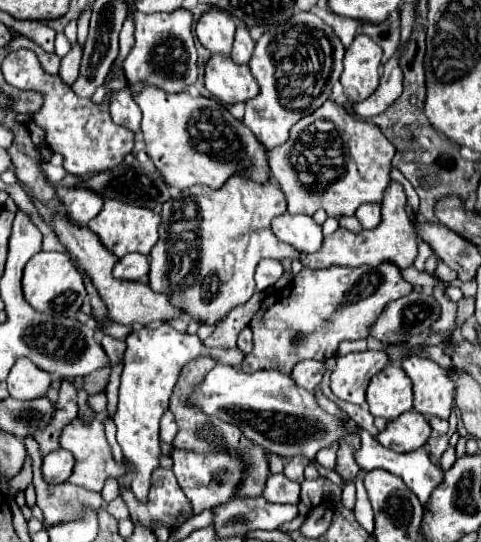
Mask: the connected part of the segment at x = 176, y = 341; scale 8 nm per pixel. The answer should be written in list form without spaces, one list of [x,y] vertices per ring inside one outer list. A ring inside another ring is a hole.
[[[162,323],[156,327],[140,327],[126,339],[126,357],[124,357],[124,371],[120,377],[120,401],[118,411],[114,415],[114,423],[118,427],[118,443],[126,457],[126,477],[130,483],[130,489],[140,501],[146,501],[148,489],[150,489],[150,477],[154,469],[160,467],[160,419],[168,409],[170,393],[180,377],[180,371],[190,361],[198,359],[200,355],[212,357],[216,363],[238,367],[244,359],[244,353],[224,347],[212,347],[208,349],[198,335],[178,333],[172,325]]]

